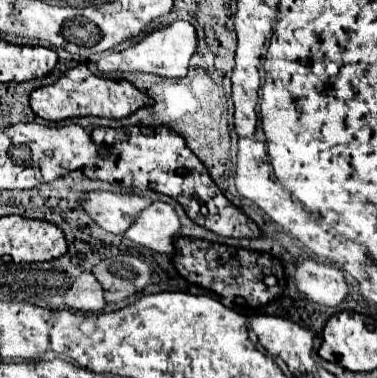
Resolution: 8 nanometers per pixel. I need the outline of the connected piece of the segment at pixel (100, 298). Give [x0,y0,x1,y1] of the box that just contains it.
[65,272,107,312]

